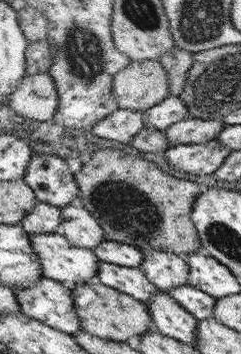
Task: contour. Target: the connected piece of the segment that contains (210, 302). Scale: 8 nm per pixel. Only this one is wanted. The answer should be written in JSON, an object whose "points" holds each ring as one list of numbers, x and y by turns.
{"points":[[192,285,176,287,169,290,169,295,176,300,185,311,192,312,200,321,201,319,213,318,215,314,216,299,208,292,201,291,200,288]]}

